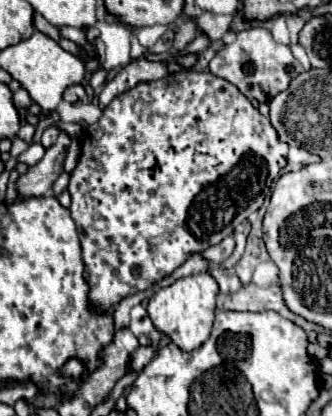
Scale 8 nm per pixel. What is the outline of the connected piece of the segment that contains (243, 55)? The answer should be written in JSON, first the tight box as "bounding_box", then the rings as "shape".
{"bounding_box":[209,27,303,103],"shape":[[[261,27],[237,33],[237,39],[231,45],[225,45],[211,59],[209,69],[213,75],[233,83],[245,97],[257,99],[261,103],[269,103],[277,93],[285,91],[291,79],[295,79],[303,71],[301,63],[293,57],[291,49],[283,43],[277,43],[273,35]]]}

